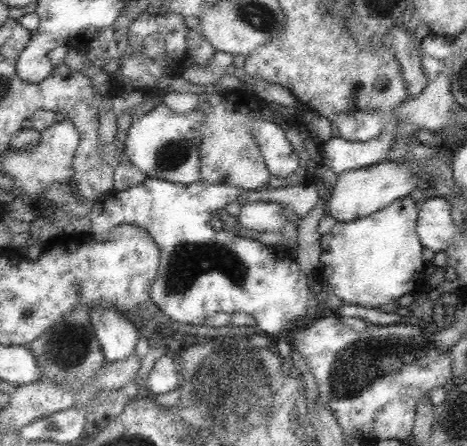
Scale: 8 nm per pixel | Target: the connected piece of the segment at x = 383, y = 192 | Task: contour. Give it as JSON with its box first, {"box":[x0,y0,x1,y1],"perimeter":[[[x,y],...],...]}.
{"box":[326,163,417,221],"perimeter":[[[379,163],[369,167],[352,169],[338,175],[332,194],[326,204],[326,214],[334,217],[336,221],[353,221],[357,218],[367,217],[388,205],[399,197],[407,197],[413,189],[417,188],[417,178],[411,174],[409,166],[399,163]]]}

